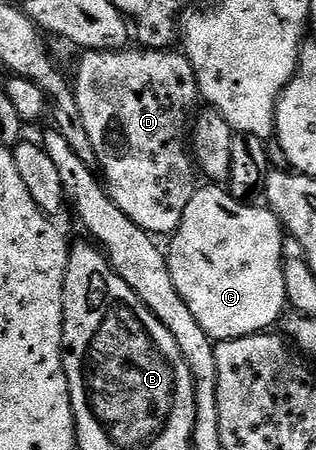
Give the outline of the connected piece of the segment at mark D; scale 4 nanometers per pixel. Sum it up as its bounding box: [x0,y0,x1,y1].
[74,50,198,237]

